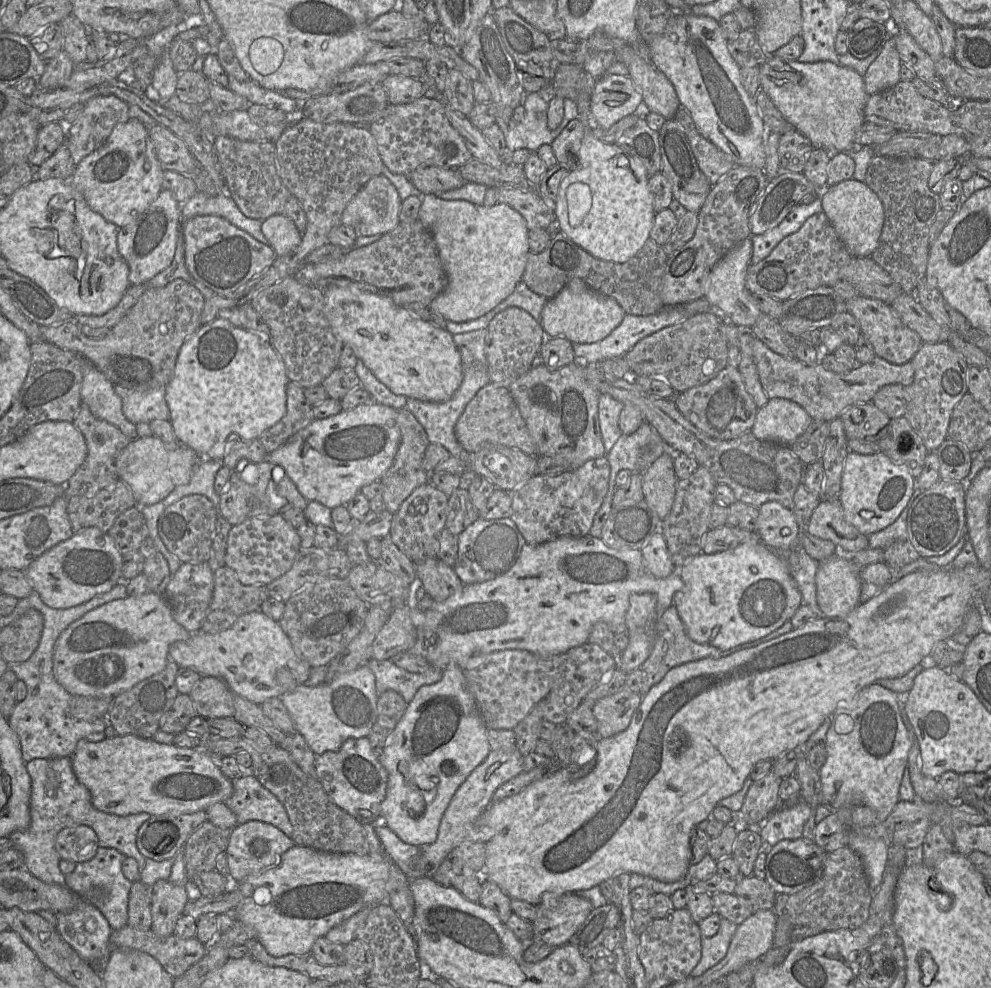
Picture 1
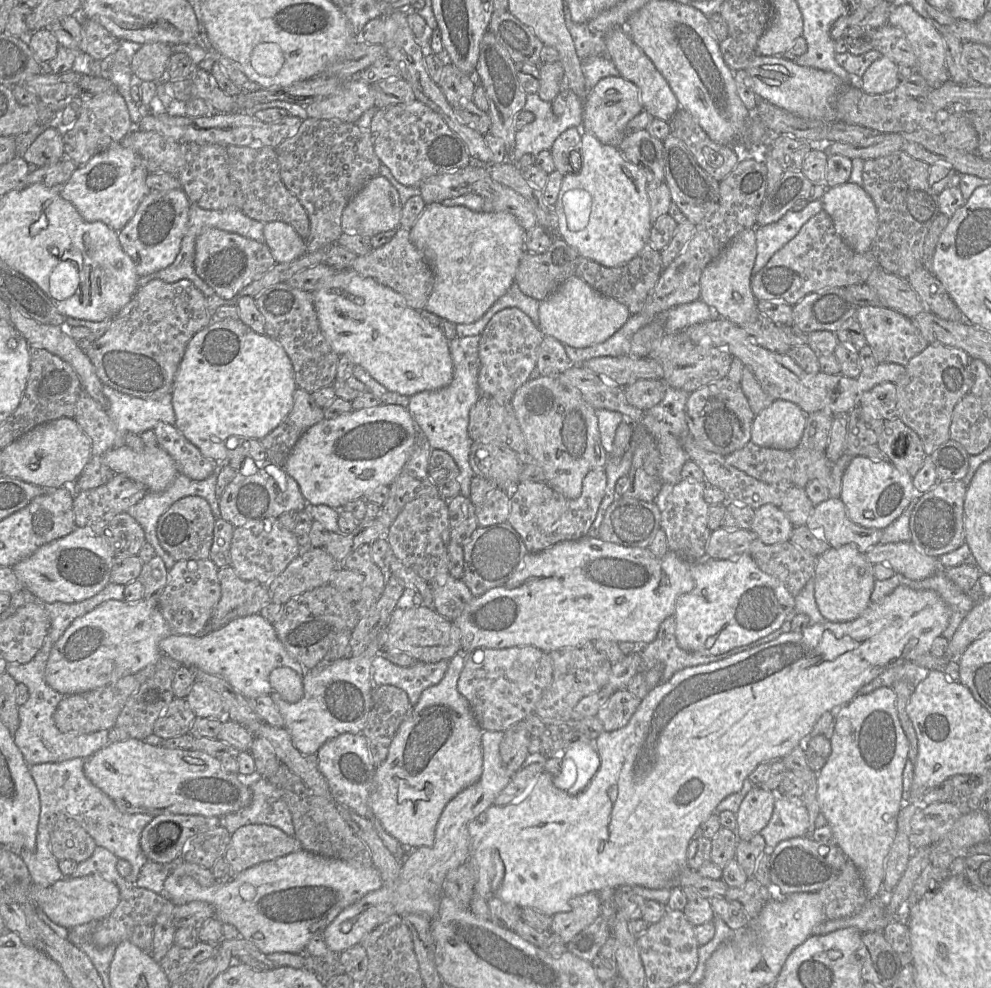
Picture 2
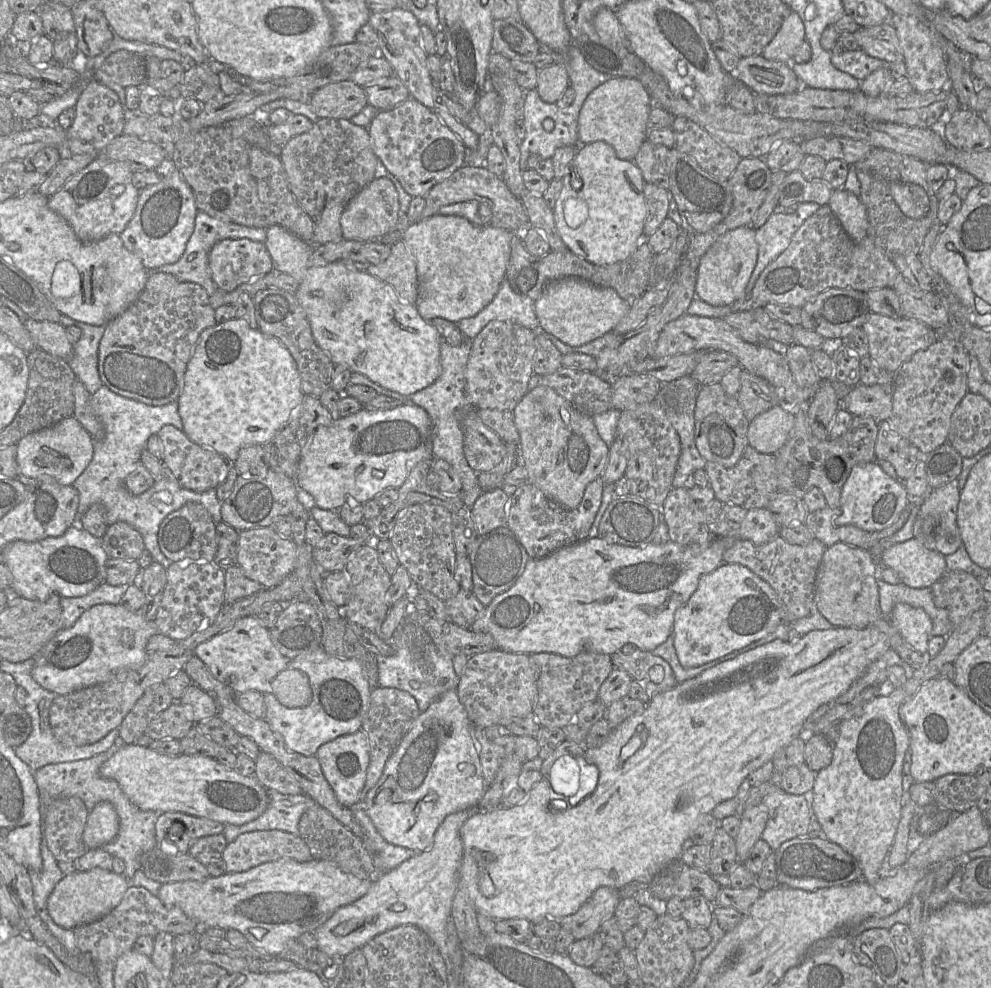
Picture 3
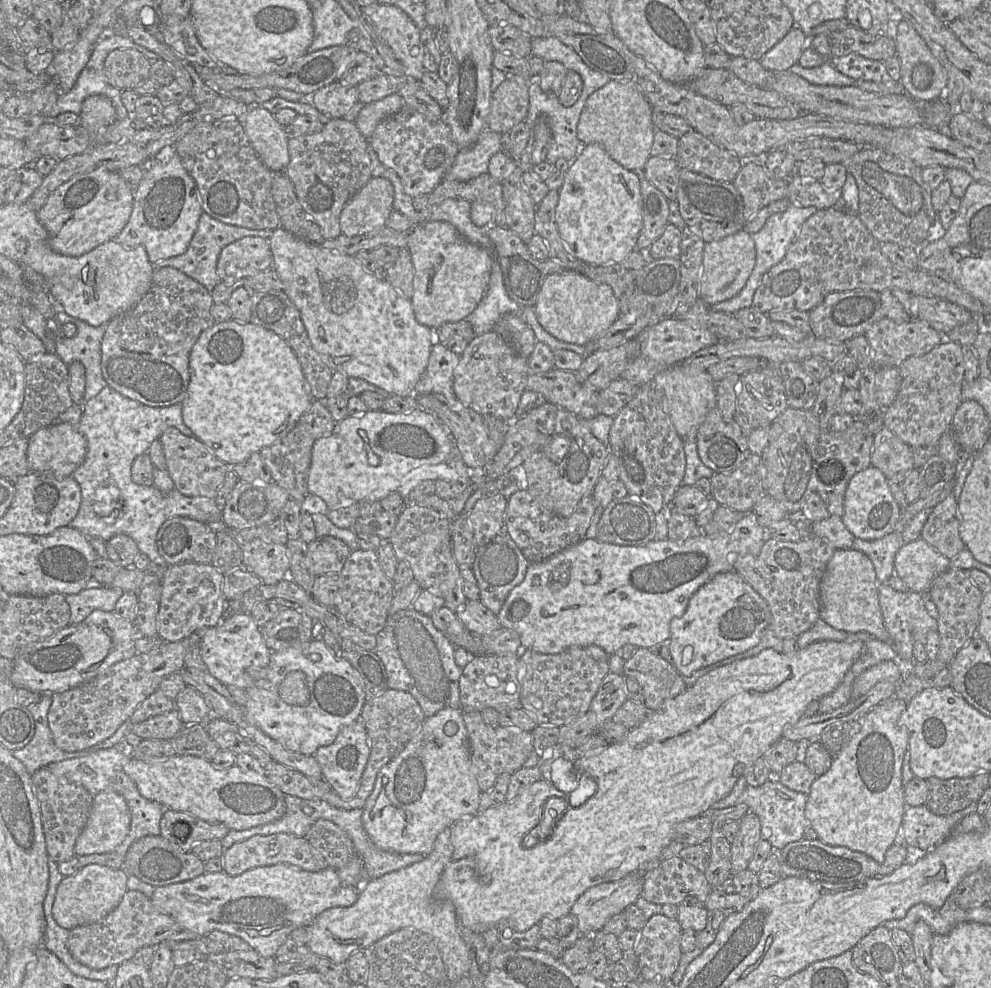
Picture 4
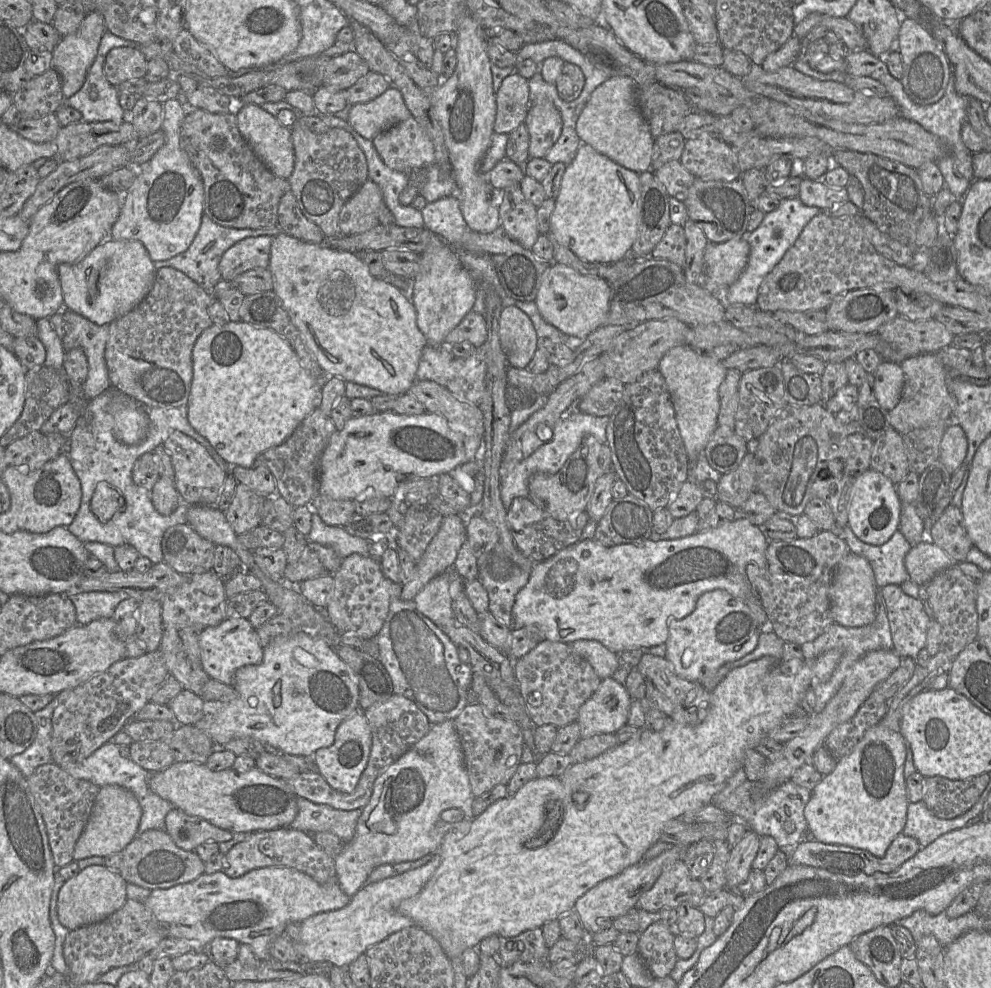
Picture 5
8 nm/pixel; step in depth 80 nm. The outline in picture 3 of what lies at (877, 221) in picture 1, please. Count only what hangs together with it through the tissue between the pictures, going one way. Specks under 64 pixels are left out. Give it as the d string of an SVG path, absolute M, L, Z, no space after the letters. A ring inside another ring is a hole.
M843 188L836 189L827 206L854 242L858 243L867 236L867 210L858 196Z

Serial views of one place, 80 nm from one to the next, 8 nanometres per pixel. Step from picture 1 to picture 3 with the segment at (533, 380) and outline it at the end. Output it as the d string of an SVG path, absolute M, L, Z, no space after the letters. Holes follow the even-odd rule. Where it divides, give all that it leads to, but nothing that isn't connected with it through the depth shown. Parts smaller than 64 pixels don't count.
M537 385L527 391L512 410L513 423L519 433L519 459L528 473L529 484L566 509L576 508L586 486L603 473L609 447L599 437L592 416L576 409L553 389Z

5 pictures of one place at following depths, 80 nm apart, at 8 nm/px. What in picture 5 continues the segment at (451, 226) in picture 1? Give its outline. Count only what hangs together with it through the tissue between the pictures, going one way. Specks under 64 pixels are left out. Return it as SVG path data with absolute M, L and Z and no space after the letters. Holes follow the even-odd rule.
M432 235L420 255L419 272L414 278L411 301L416 310L416 323L431 346L441 346L446 336L476 302L476 286L469 271L462 265L456 251L437 235Z

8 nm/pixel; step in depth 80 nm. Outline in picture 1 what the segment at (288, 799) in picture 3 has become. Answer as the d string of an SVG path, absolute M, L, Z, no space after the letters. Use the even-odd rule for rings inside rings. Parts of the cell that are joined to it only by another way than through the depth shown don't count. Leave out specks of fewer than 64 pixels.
M251 773L232 780L233 793L224 802L236 815L237 825L256 820L277 827L292 838L293 827L285 807Z

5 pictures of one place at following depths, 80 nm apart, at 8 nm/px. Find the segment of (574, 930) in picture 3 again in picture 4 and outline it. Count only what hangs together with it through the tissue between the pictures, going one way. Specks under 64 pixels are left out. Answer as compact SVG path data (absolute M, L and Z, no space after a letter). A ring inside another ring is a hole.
M629 874L622 879L605 882L589 888L574 903L570 914L575 916L582 936L592 936L603 929L607 921L614 915L623 912L634 904L643 890L643 874Z

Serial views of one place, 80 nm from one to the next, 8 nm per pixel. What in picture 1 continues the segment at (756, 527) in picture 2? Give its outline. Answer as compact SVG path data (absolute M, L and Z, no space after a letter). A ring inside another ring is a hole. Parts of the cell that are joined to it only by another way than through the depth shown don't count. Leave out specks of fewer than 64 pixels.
M768 501L759 508L756 532L770 549L790 549L797 544L802 525L792 510Z

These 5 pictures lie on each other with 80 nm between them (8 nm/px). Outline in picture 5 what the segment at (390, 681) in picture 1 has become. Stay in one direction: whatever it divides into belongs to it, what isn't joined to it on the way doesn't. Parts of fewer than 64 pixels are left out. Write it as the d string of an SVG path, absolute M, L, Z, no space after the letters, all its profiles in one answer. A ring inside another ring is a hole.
M390 583L389 612L381 630L374 637L379 648L378 659L391 678L394 693L411 700L426 715L431 725L454 720L469 704L468 691L473 675L471 666L460 661L457 646L417 609L414 599L401 599L401 591L400 583Z

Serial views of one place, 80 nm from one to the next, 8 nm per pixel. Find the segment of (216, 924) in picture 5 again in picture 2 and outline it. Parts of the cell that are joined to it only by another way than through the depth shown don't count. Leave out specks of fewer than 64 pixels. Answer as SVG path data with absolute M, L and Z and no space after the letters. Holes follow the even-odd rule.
M302 848L275 860L257 864L232 878L219 880L210 887L203 887L192 877L179 876L171 871L160 895L165 896L175 905L185 905L192 901L203 901L213 905L216 919L222 924L235 926L240 937L252 942L264 954L300 954L306 951L309 940L314 936L322 935L325 928L343 909L382 885L380 872L374 865L367 867L354 865L339 858L322 856Z

